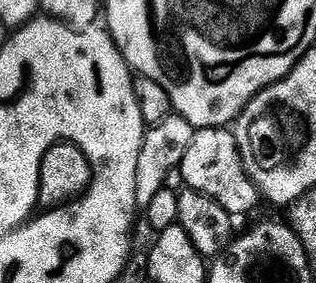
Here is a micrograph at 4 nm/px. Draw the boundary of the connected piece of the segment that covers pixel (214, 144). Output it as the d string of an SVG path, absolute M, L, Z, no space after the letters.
M229 128L197 130L192 143L188 143L188 151L184 151L181 173L186 180L184 185L187 190L211 197L230 214L250 213L257 207L258 201L260 202L260 194L255 185L252 183L238 185L240 146Z

